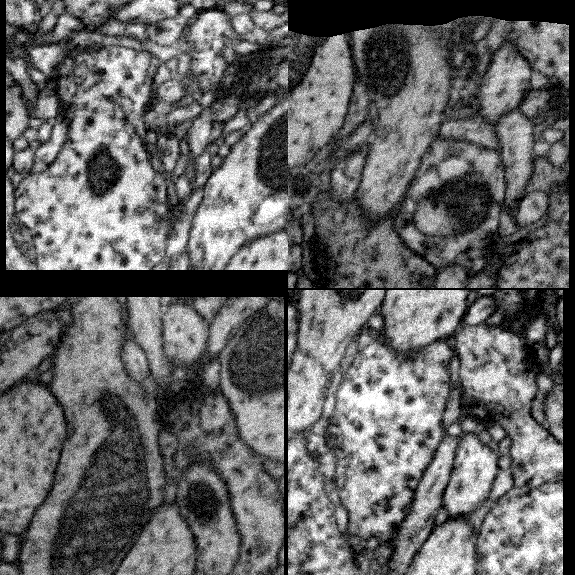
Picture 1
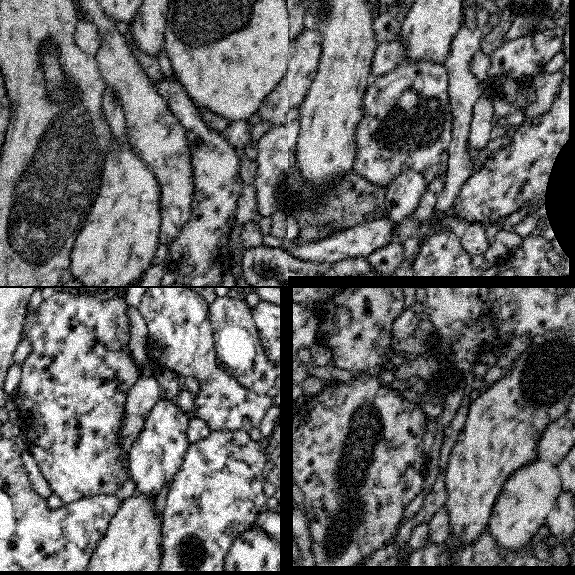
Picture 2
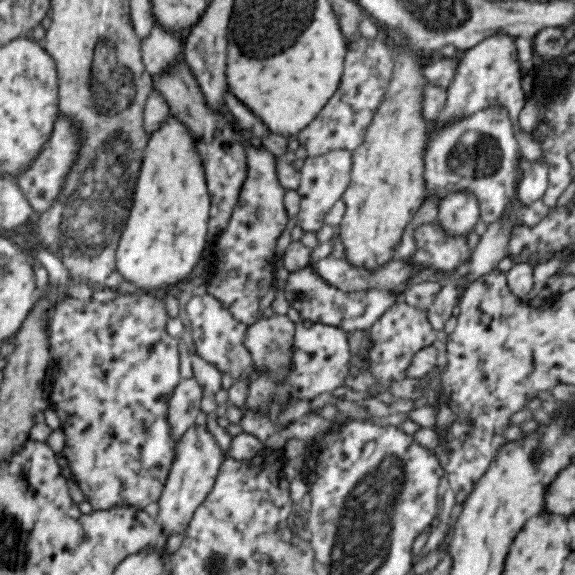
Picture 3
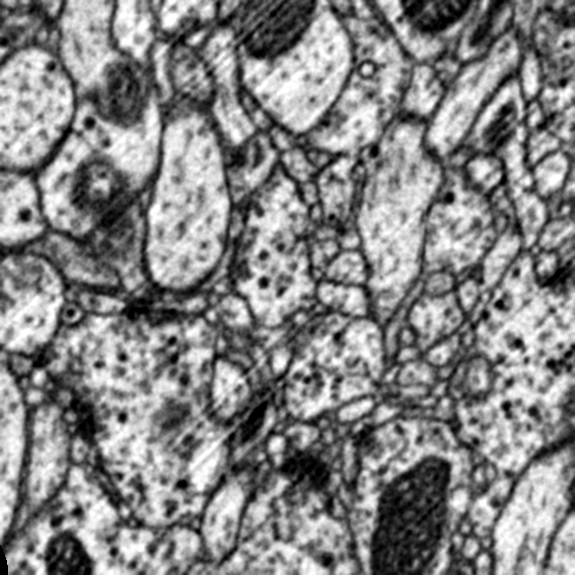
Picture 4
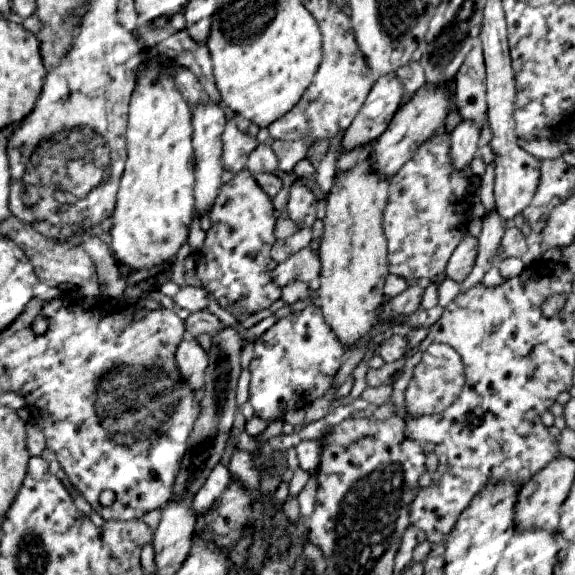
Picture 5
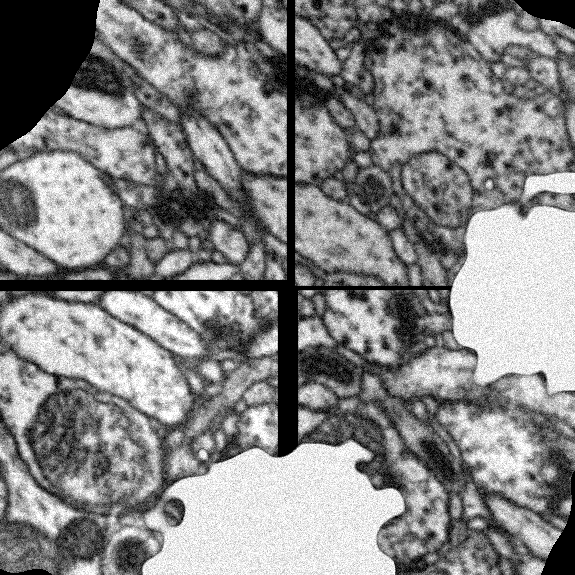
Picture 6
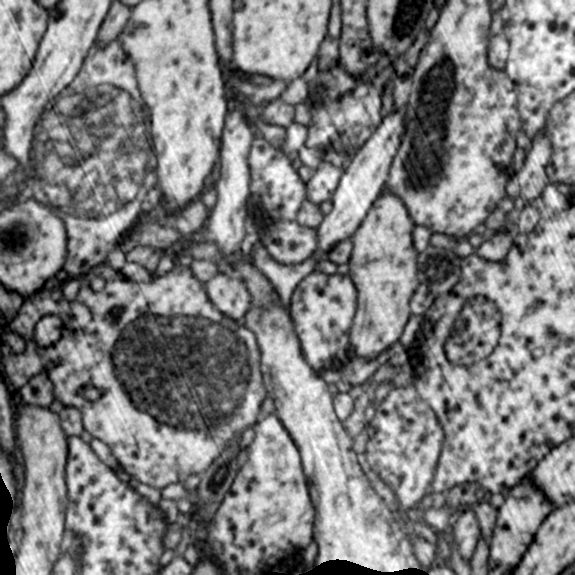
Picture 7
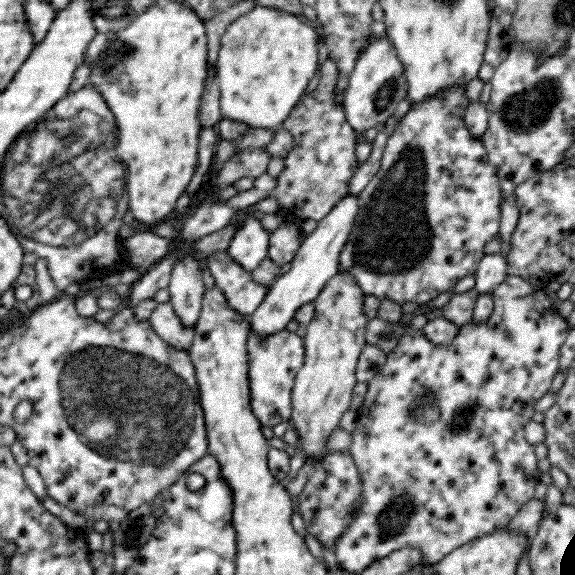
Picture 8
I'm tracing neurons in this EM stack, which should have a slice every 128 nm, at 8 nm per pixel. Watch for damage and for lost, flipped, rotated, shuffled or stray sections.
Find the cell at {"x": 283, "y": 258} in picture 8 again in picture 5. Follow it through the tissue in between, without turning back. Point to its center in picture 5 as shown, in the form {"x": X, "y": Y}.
{"x": 301, "y": 207}

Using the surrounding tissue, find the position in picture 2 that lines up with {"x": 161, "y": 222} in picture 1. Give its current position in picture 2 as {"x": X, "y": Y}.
{"x": 426, "y": 455}

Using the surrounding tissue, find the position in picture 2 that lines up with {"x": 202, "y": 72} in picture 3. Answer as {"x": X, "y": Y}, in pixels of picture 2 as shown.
{"x": 148, "y": 61}

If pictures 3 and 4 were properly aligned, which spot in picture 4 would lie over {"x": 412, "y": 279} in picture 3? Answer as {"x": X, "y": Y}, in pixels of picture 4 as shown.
{"x": 437, "y": 268}

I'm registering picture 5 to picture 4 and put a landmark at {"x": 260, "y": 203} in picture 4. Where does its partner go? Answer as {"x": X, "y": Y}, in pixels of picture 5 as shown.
{"x": 225, "y": 197}

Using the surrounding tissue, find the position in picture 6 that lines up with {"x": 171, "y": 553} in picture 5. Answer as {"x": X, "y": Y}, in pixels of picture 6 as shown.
{"x": 495, "y": 502}

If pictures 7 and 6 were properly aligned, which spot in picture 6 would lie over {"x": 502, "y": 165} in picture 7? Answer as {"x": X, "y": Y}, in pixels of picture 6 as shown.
{"x": 304, "y": 84}

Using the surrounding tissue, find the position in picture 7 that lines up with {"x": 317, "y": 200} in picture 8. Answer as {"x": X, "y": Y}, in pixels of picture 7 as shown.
{"x": 348, "y": 140}

